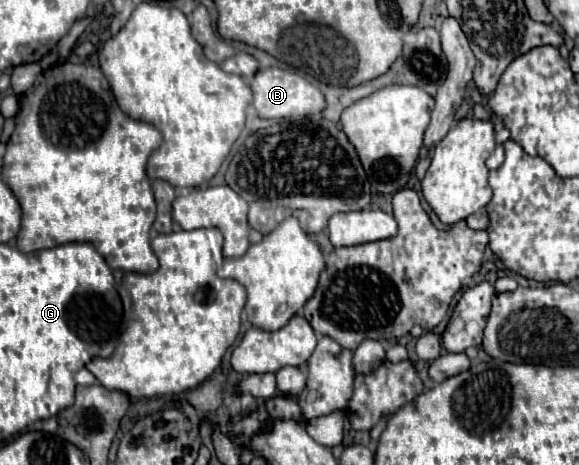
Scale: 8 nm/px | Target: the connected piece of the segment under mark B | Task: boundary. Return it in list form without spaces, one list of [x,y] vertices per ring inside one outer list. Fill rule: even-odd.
[[[267,67],[259,69],[253,77],[253,107],[261,119],[285,119],[285,117],[307,117],[319,113],[325,107],[325,99],[317,87],[305,81],[301,75],[279,69]]]

